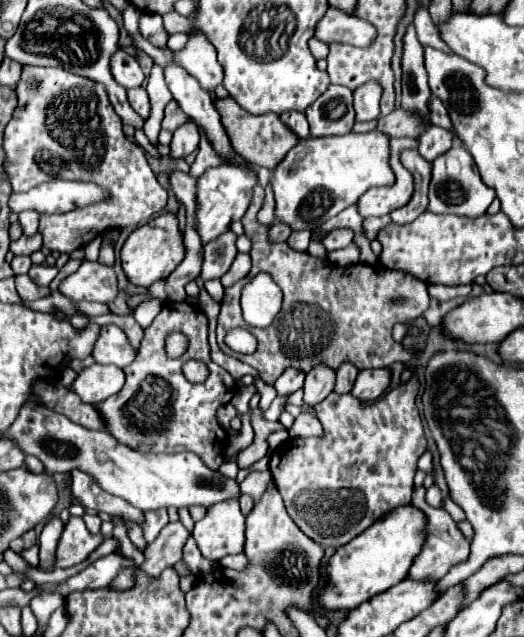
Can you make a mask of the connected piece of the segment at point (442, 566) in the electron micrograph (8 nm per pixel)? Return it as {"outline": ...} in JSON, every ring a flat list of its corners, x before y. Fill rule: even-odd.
{"outline":[[419,486,413,492,413,502,415,508,419,508,425,516,427,516,427,524,425,524,425,542,423,542,423,550,419,552,419,556,415,556,415,562,411,564,411,570,407,574,407,578,415,578,419,582,427,580,427,578,435,578,441,580,451,566,467,560,469,556,469,542,465,540,465,536,459,532,455,520,443,510,443,508,433,508,427,506,425,502,425,488]]}

